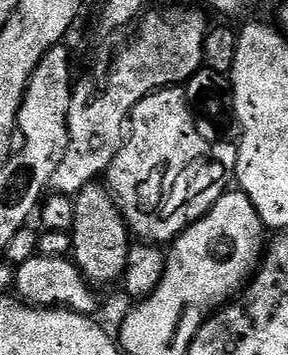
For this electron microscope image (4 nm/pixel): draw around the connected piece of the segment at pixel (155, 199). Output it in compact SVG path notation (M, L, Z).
M179 86L150 92L145 99L137 102L130 114L129 131L119 146L119 152L107 167L105 184L128 229L140 241L156 246L174 242L190 224L196 224L223 197L230 185L227 183L232 183L239 157L238 147L234 143L226 144L223 140L206 140L199 133L195 119L197 116L187 102L187 93Z

